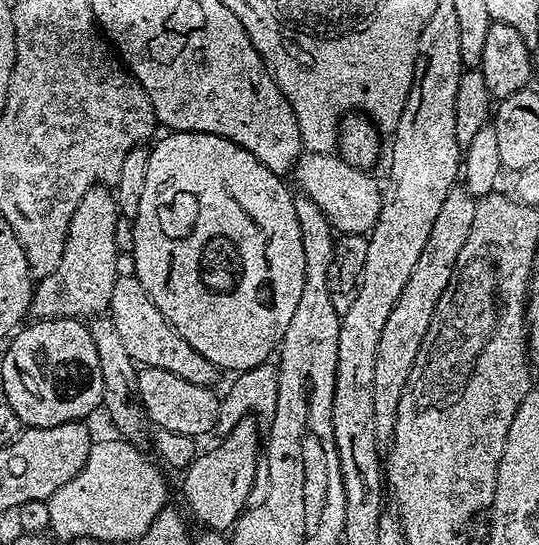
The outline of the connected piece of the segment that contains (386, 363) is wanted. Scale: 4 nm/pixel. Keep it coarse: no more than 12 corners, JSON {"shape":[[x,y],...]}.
{"shape":[[446,195],[374,355],[374,431],[391,442],[418,347],[470,239],[477,198]]}

